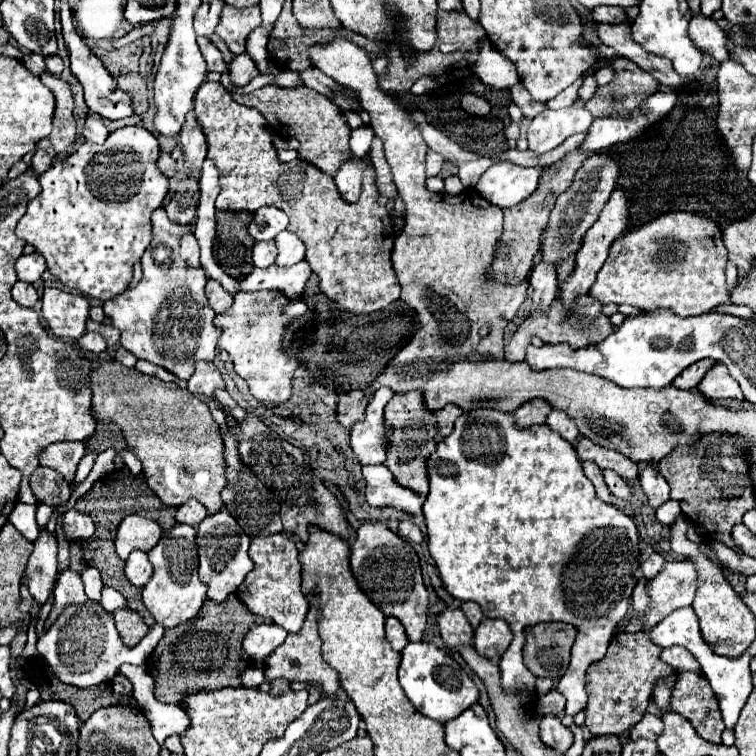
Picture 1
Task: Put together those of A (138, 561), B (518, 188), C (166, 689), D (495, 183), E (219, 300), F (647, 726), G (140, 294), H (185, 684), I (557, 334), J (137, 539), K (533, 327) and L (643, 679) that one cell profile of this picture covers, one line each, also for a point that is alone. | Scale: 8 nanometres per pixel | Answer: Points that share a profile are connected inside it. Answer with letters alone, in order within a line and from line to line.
A
B D
C H
E
F
G
I K
J
L

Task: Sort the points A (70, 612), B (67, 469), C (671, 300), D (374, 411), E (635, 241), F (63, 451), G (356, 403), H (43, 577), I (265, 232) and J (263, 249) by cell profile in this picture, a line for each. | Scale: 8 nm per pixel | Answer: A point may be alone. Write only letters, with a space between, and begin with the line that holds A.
A
B F
C E
D
G
H
I
J

